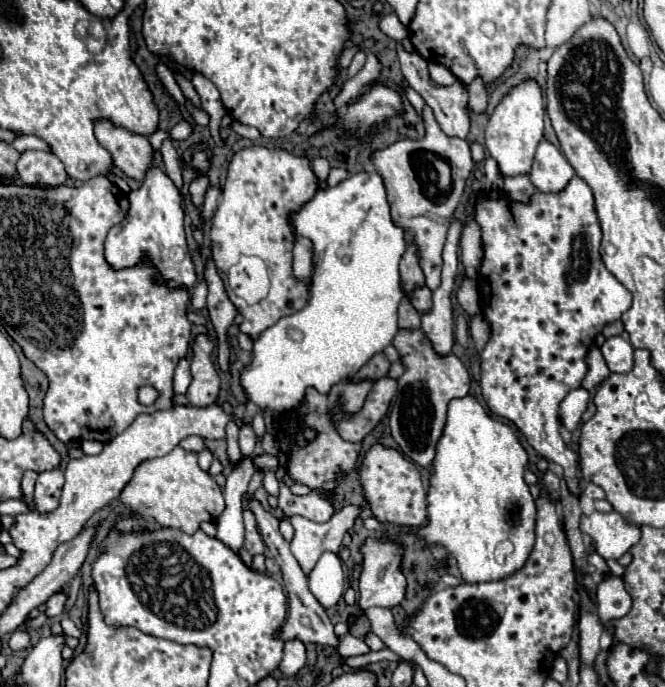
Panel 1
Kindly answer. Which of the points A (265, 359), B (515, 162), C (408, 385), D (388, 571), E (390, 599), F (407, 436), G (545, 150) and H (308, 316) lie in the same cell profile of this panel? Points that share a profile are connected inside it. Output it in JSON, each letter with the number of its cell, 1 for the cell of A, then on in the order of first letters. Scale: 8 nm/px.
{"A":1,"B":2,"C":3,"D":4,"E":4,"F":3,"G":5,"H":1}

